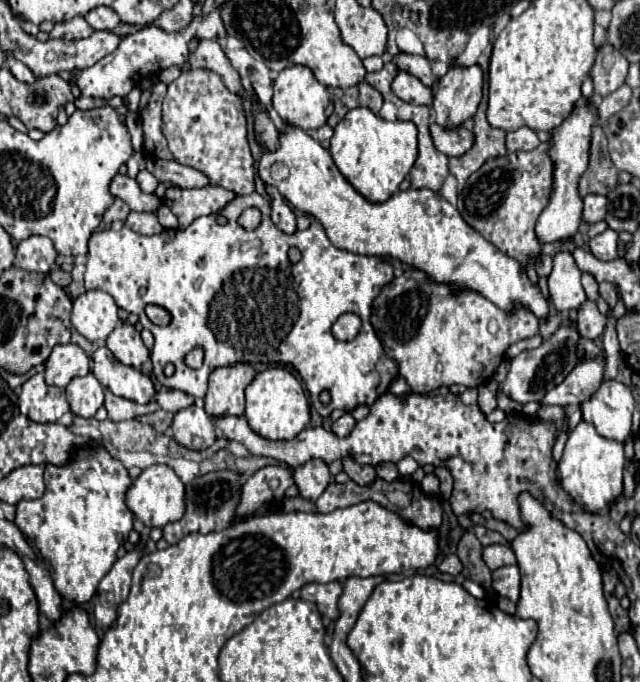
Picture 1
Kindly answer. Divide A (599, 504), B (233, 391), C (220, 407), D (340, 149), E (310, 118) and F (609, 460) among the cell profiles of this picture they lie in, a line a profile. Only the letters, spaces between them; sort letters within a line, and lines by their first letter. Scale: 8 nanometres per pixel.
A F
B C
D
E

